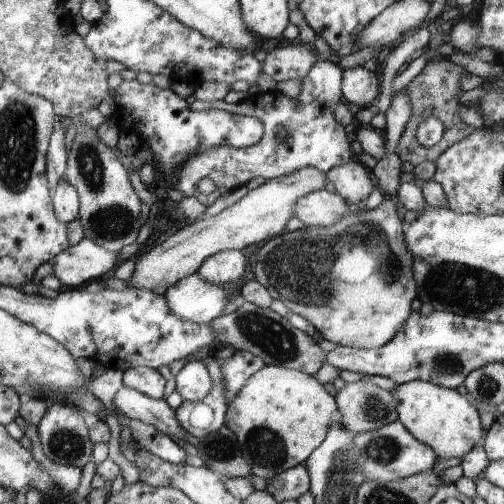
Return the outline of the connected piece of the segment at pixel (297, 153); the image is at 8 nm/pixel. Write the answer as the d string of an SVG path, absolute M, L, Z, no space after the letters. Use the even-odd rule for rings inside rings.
M323 58L318 60L305 76L298 100L290 100L282 96L278 90L259 92L238 103L226 103L224 99L212 102L190 99L190 105L194 111L220 109L235 115L256 117L263 124L264 134L255 145L248 148L220 146L204 152L202 156L190 157L181 164L180 175L173 180L174 190L181 192L184 197L194 196L204 206L210 206L223 194L246 185L246 182L250 182L256 176L270 180L270 178L289 175L304 167L314 167L328 172L331 168L356 158L350 147L351 144L348 143L344 126L334 119L336 105L342 103L340 100L342 75L343 70L336 60ZM278 127L289 130L290 138L286 143L277 142ZM206 176L213 180L216 189L208 195L203 195L196 186L198 181Z

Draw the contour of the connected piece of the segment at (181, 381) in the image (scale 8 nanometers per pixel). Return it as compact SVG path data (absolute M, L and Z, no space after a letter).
M194 359L173 376L176 390L184 401L200 402L212 389L213 379L202 361Z

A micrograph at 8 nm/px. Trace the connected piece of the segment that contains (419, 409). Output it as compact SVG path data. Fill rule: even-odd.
M413 380L396 385L396 388L391 393L396 402L397 420L405 425L419 441L436 450L438 456L462 459L480 441L485 440L485 426L482 426L482 422L480 422L476 407L472 406L466 398L462 398L457 389L448 390L446 387L441 387L428 381Z

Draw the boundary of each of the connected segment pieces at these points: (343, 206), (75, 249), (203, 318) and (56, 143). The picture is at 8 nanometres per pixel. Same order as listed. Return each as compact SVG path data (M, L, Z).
M322 189L298 199L294 217L300 218L308 227L331 227L350 212L348 206L345 197Z
M82 239L78 244L70 245L64 252L57 255L51 262L54 269L53 276L60 280L63 286L68 289L84 287L92 281L99 281L103 274L110 272L118 263L118 252L106 250L104 247L94 244L91 240Z
M196 273L185 276L163 294L172 312L183 319L209 324L221 316L229 303L226 296L244 286L241 278L226 285L214 285Z
M56 118L56 130L54 130L49 142L47 168L47 178L52 192L62 180L62 176L65 176L65 170L67 169L65 132L64 123Z

